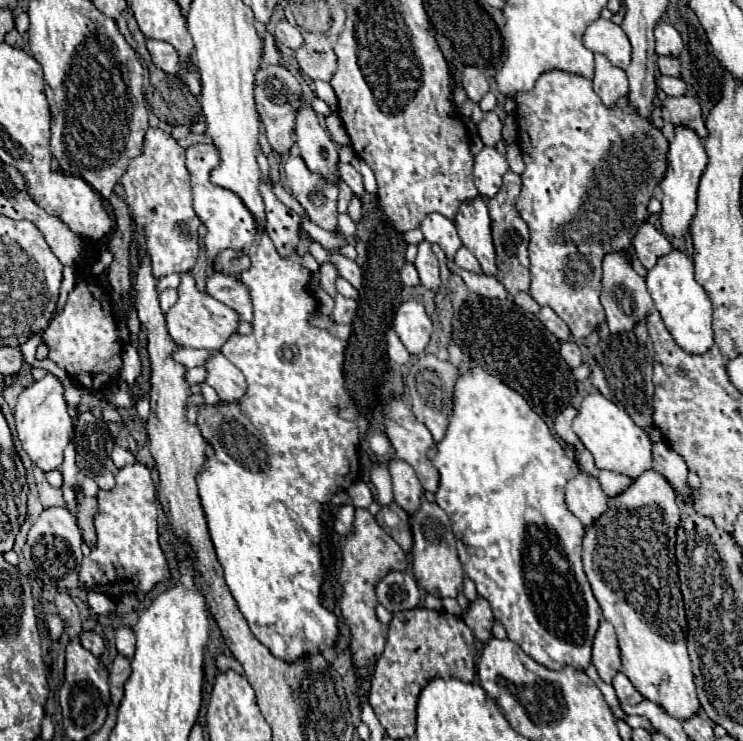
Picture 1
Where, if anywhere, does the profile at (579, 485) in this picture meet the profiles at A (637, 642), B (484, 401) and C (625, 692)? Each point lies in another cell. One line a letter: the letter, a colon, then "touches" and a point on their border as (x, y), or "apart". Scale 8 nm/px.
A: touches (600, 515)
B: touches (567, 504)
C: apart

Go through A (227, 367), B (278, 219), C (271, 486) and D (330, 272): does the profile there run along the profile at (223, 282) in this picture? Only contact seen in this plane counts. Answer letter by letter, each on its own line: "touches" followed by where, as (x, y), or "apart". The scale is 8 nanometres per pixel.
A: apart
B: apart
C: touches (248, 294)
D: apart

